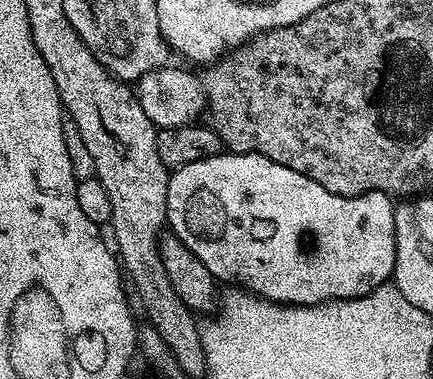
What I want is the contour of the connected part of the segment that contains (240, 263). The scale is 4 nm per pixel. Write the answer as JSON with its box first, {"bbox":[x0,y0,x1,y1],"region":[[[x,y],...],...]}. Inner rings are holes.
{"bbox":[166,152,396,306],"region":[[[223,152],[196,160],[196,164],[184,164],[184,168],[170,174],[168,184],[168,200],[166,201],[166,216],[169,229],[183,242],[188,249],[212,272],[219,283],[237,284],[241,289],[266,298],[269,302],[281,302],[287,306],[315,306],[321,302],[339,302],[341,298],[359,298],[371,292],[378,286],[387,285],[391,281],[396,260],[396,240],[394,239],[394,211],[396,209],[391,195],[372,192],[357,194],[355,198],[345,198],[343,194],[328,192],[316,180],[304,176],[300,172],[292,172],[292,168],[284,168],[284,164],[276,164],[259,154],[232,154]]]}

